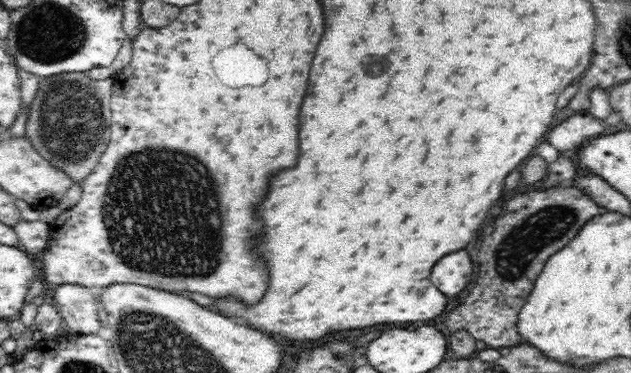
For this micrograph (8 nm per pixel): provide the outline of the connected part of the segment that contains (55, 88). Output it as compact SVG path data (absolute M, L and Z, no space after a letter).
M62 73L41 78L40 92L32 104L26 134L38 154L61 168L75 182L94 170L110 142L113 78L92 80L86 73Z

